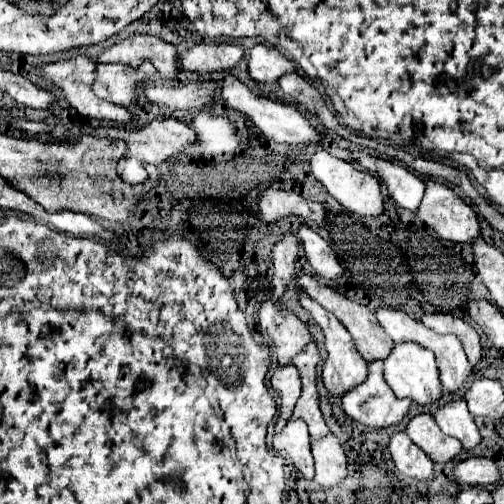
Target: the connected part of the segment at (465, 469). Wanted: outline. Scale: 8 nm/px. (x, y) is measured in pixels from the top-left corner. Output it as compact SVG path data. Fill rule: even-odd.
M467 458L463 462L457 462L455 476L459 482L469 486L501 484L501 470L489 458Z

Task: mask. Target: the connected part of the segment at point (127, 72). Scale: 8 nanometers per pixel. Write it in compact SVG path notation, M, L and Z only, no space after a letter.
M145 62L141 68L131 68L125 64L97 64L93 92L109 102L115 102L127 108L135 118L139 118L139 86L145 82L153 82L157 78L157 70Z

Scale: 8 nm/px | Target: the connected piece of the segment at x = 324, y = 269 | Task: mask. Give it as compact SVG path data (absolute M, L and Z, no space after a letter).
M301 226L297 236L303 244L307 262L311 264L311 268L315 270L317 276L321 276L325 280L337 280L343 276L343 268L339 266L335 252L315 230L311 230L309 226Z

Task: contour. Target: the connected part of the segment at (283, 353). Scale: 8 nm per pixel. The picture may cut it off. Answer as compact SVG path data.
M263 302L259 308L259 330L279 366L287 366L309 342L315 342L307 324L279 304Z

